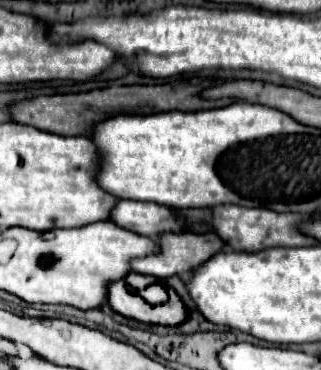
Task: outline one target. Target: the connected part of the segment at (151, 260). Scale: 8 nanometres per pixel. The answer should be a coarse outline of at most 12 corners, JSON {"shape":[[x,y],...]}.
{"shape":[[163,232],[131,260],[155,278],[183,276],[225,244],[215,234]]}

